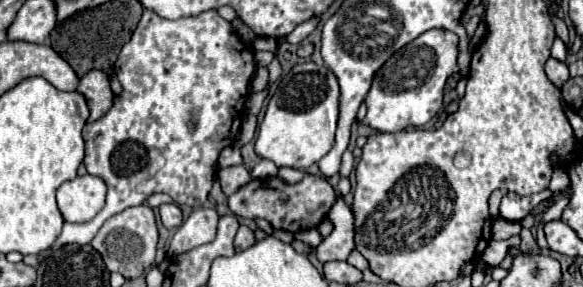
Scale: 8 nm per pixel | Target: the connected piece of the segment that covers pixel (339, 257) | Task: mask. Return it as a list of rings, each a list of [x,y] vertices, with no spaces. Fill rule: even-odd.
[[[339,197],[329,211],[329,219],[335,229],[329,237],[325,237],[317,247],[317,259],[321,263],[329,261],[345,261],[353,251],[353,215],[345,201]]]

